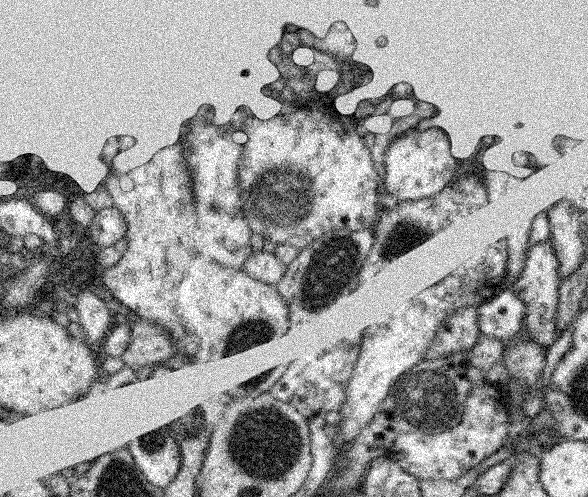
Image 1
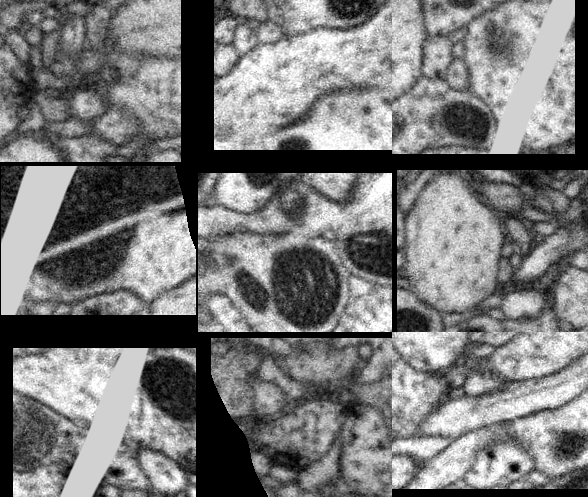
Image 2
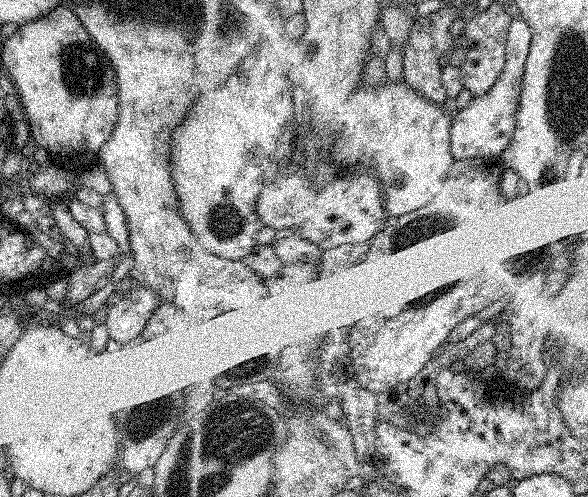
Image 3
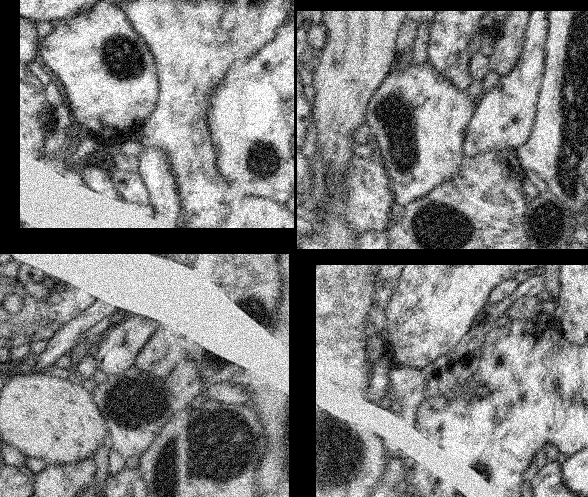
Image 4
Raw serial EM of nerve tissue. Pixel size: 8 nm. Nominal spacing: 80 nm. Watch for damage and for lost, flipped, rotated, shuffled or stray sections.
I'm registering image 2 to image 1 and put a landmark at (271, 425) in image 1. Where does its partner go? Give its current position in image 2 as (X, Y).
(324, 289)

